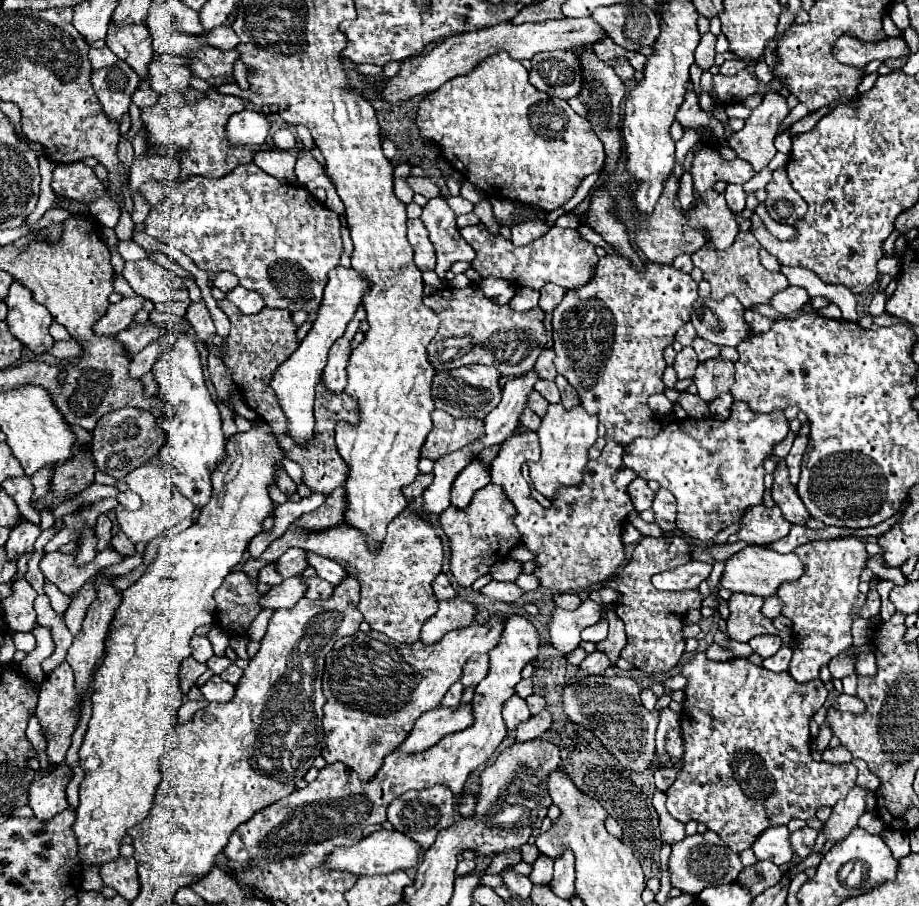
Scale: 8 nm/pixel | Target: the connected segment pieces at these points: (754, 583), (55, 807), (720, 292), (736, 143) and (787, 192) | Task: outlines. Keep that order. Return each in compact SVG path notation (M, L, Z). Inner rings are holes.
M746 546L738 554L726 560L726 570L722 574L722 586L732 592L742 592L750 596L776 596L778 588L784 582L794 582L804 574L804 564L796 554L778 554L774 550L768 550L764 546Z
M62 764L54 768L46 776L38 776L30 786L30 802L28 806L34 810L34 816L42 822L54 818L56 814L68 808L66 802L66 786L72 778L72 770Z
M738 232L734 244L728 250L712 250L712 248L704 246L696 254L692 254L692 262L696 268L702 270L704 280L710 282L712 298L722 300L726 296L736 296L740 300L740 304L746 310L750 310L758 304L770 304L774 294L788 288L786 276L782 276L780 272L770 272L760 264L758 250L760 250L760 242L754 238L754 234Z
M768 92L762 104L752 110L750 118L746 120L746 126L728 140L730 148L736 150L738 158L750 162L754 170L760 172L778 152L774 146L774 138L786 114L786 100L778 92Z
M778 168L772 172L772 180L766 186L768 198L766 198L766 210L768 214L780 222L780 224L796 224L808 210L806 202L798 192L792 188L786 168Z

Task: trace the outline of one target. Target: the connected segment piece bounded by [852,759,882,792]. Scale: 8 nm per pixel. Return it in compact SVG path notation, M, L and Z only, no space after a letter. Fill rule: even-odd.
M852 759L852 763L856 766L858 772L860 772L856 779L856 785L876 792L876 790L880 788L880 784L882 784L880 778L876 778L876 776L870 772L868 766L866 766L866 762L862 762L860 759Z

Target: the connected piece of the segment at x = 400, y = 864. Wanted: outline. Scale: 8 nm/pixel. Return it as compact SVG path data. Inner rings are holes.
M378 830L368 838L362 838L356 846L334 850L334 854L330 854L326 862L334 870L350 870L352 874L358 874L358 876L366 876L366 874L374 876L374 874L390 874L396 870L408 870L416 866L418 854L422 850L424 848L418 842L414 842L412 838L406 838L406 834L398 830Z

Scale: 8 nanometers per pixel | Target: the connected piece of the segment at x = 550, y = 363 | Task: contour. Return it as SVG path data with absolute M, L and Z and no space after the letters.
M542 350L538 362L536 362L536 374L538 378L544 378L544 380L554 380L556 378L556 368L554 368L554 352L552 350Z

